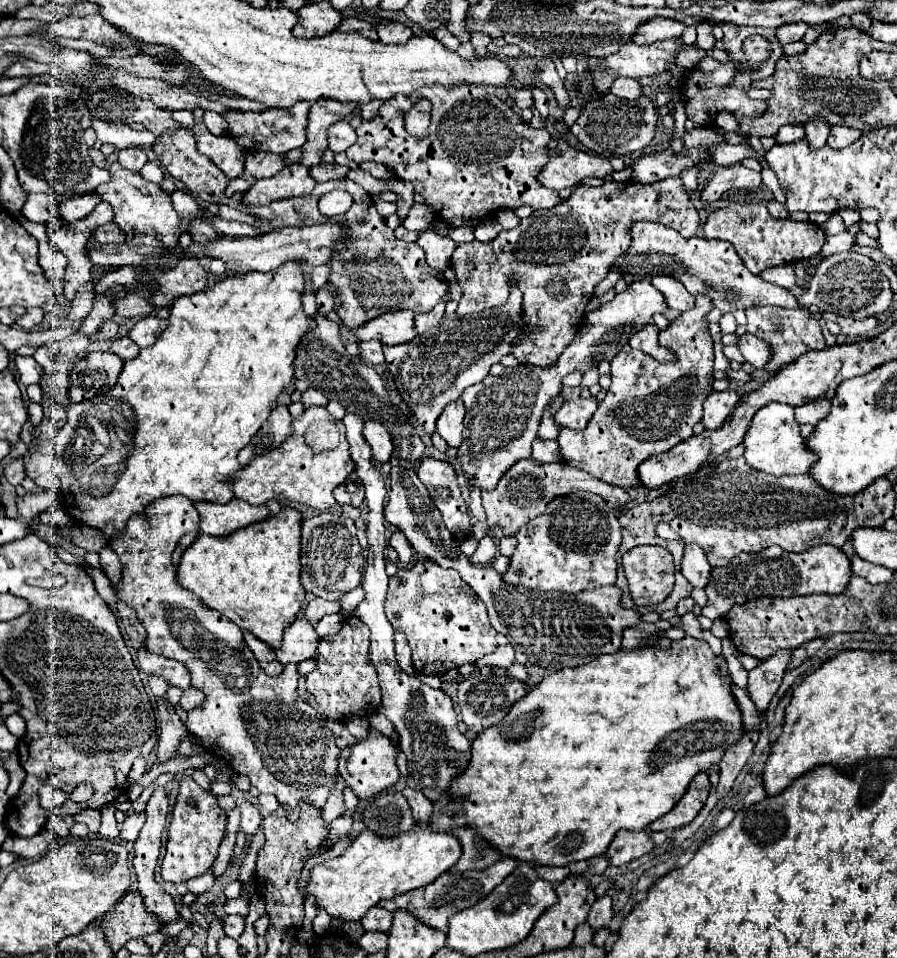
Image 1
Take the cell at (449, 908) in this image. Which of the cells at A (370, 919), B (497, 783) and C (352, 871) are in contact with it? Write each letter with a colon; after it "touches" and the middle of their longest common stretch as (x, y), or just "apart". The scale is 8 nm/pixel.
A: touches (385, 908)
B: touches (509, 857)
C: touches (415, 888)

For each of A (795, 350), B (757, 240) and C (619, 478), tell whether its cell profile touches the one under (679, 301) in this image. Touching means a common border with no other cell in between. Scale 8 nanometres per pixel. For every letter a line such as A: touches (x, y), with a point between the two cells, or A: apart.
A: apart
B: apart
C: touches (692, 307)

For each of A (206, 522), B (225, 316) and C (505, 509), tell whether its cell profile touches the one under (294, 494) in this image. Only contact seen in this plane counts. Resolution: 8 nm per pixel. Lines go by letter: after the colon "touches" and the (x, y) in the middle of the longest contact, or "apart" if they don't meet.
A: touches (249, 502)
B: touches (228, 482)
C: apart

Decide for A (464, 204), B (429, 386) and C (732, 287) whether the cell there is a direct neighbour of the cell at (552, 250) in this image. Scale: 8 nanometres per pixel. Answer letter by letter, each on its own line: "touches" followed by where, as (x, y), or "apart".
A: touches (549, 209)
B: touches (522, 320)
C: touches (654, 222)

